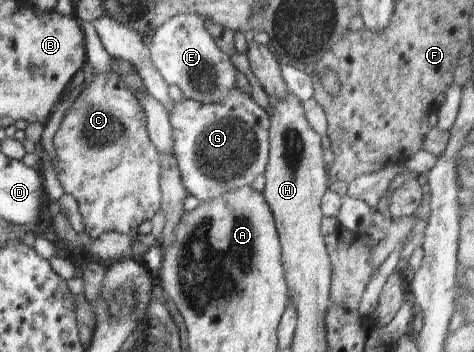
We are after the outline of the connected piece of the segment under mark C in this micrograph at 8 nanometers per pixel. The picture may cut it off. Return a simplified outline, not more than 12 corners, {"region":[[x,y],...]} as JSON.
{"region":[[95,73],[53,138],[84,232],[161,209],[136,92]]}

